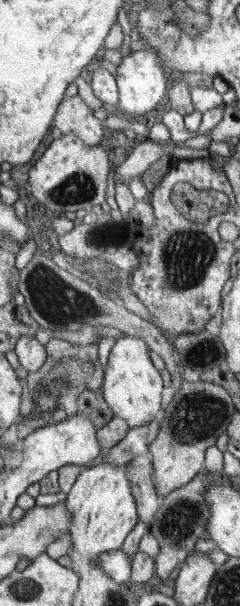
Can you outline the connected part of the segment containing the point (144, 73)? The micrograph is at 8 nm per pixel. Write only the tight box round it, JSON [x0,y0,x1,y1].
[116,47,166,118]

